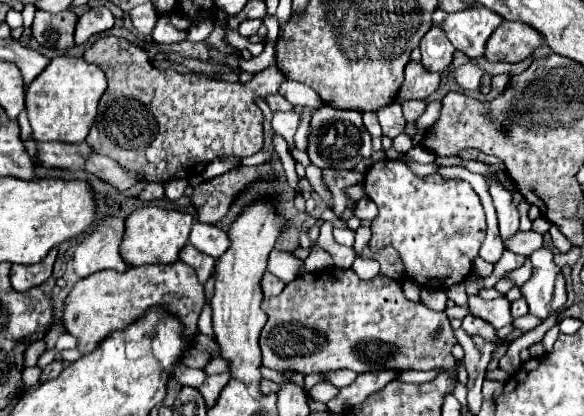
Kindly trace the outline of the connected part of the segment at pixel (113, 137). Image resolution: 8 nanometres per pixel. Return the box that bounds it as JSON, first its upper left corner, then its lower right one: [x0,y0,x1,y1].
[83,36,285,182]

